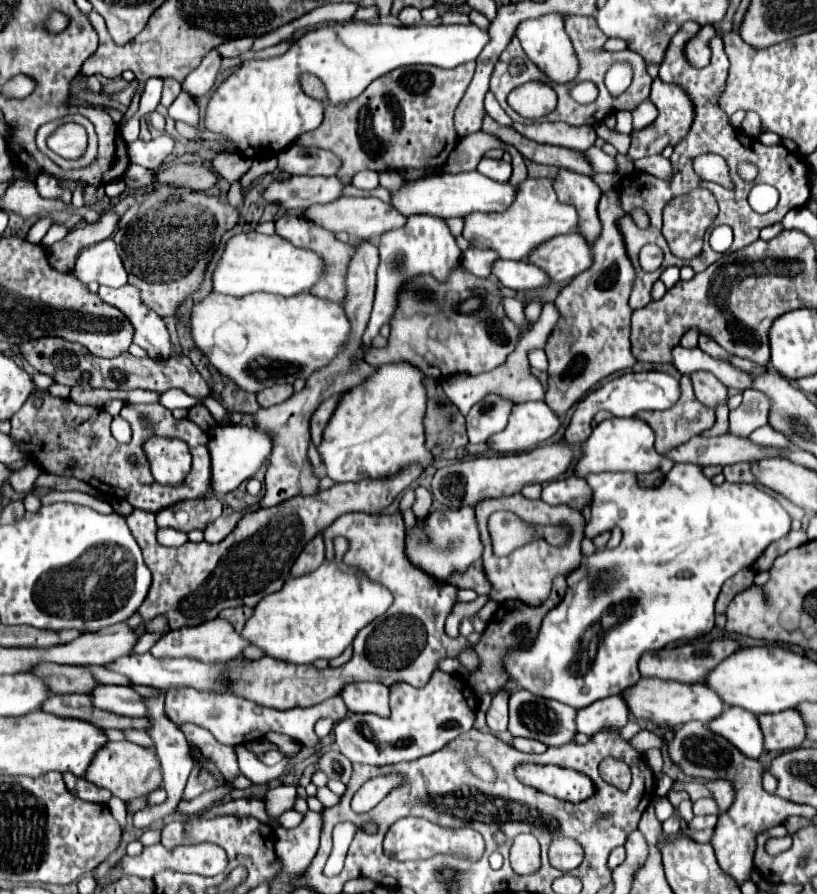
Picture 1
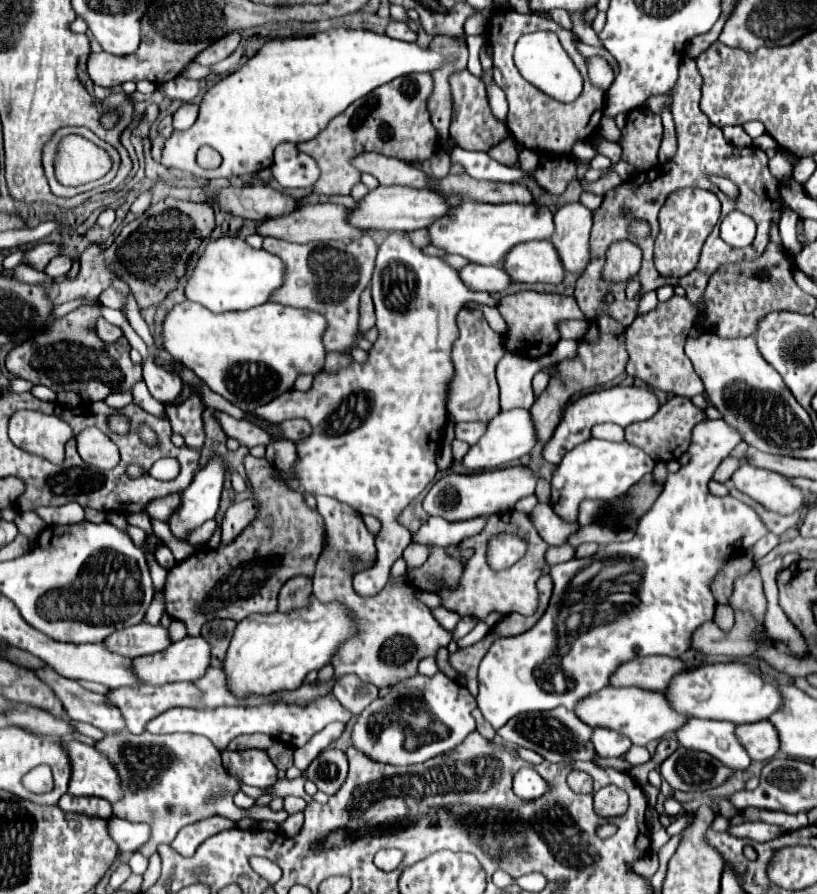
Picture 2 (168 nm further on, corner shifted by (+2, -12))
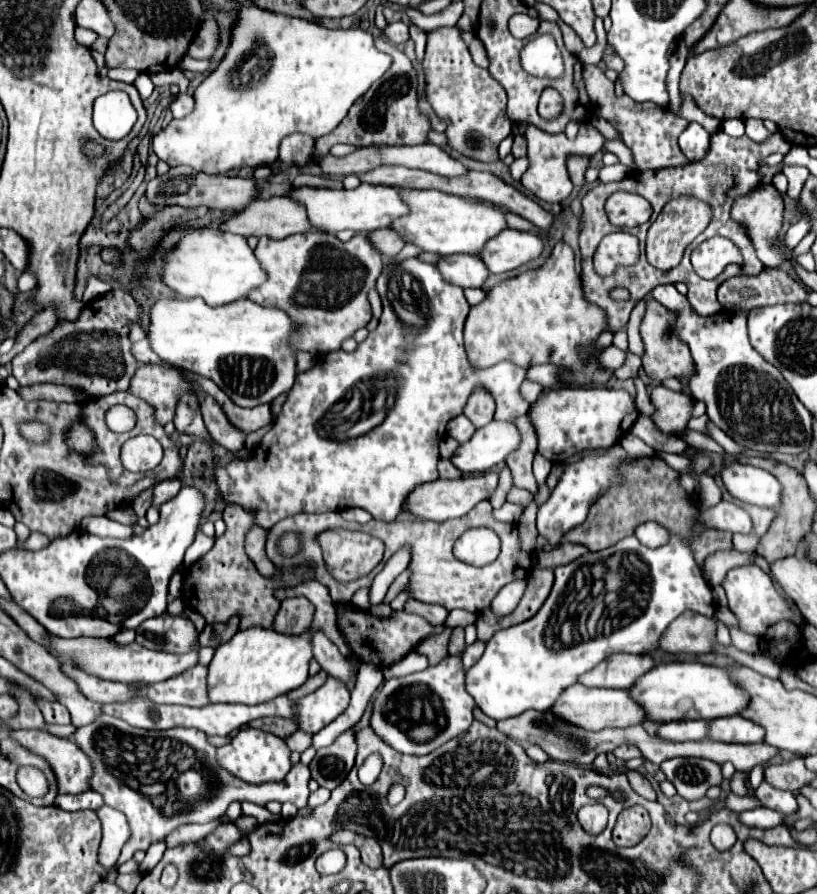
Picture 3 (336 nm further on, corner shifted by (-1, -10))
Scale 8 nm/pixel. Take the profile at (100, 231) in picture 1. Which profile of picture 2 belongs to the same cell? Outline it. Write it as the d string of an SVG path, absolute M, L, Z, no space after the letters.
M39 243L33 249L25 251L25 265L33 267L37 271L45 271L49 261L59 257L61 253L63 253L63 245L61 243Z

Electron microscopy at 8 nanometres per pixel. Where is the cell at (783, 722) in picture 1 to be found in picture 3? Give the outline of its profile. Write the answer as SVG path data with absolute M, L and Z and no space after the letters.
M718 717L708 721L708 739L716 739L722 743L762 743L764 731L760 725L740 717Z

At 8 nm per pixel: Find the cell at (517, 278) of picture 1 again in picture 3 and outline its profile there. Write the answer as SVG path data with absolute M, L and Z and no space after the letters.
M444 255L438 259L436 269L446 283L458 287L482 287L488 277L486 265L476 255Z

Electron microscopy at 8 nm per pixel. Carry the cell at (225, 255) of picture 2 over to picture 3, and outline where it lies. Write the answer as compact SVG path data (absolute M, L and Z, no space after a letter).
M192 229L164 253L160 279L180 297L200 297L208 305L218 307L246 297L250 289L264 283L264 271L248 247L246 237L224 233L220 229Z

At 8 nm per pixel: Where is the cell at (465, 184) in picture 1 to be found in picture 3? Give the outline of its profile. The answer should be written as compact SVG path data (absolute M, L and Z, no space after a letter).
M360 183L356 189L316 189L316 187L292 187L292 191L286 195L292 201L306 207L308 221L312 221L312 227L326 233L338 233L342 229L352 229L358 233L370 233L374 229L390 227L392 221L404 213L408 213L408 207L404 201L400 201L400 195L394 187L386 185L370 185Z

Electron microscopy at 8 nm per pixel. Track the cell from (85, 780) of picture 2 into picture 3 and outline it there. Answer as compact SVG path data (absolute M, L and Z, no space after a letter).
M22 729L22 731L10 731L10 737L16 739L22 747L26 747L28 751L32 751L38 757L44 757L58 781L58 793L82 793L88 791L88 777L92 773L92 765L88 761L88 757L84 757L84 753L80 753L80 747L72 741L72 739L62 739L62 737L54 737L50 735L46 729Z

